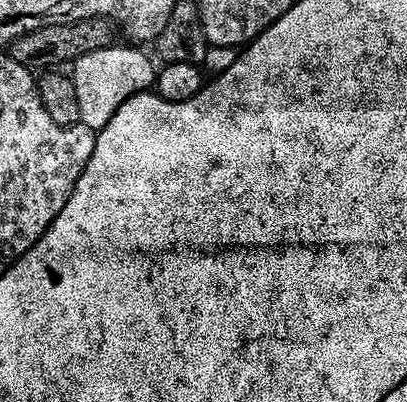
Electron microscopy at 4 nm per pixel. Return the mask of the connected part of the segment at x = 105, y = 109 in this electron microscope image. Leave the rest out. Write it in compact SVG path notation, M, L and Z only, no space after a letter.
M115 45L88 53L73 64L72 78L76 85L76 97L80 101L81 126L91 127L94 132L105 129L116 113L132 97L149 92L156 83L155 60L145 55L145 50L134 45Z

